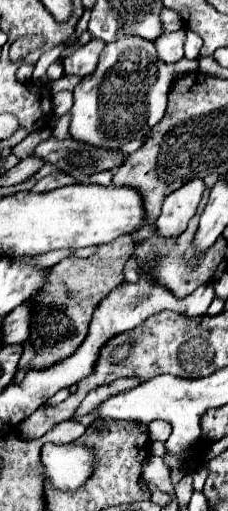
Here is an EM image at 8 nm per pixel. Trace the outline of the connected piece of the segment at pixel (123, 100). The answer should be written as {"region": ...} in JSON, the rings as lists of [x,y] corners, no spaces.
{"region":[[[119,37],[115,43],[107,43],[97,69],[73,89],[75,101],[69,111],[69,135],[75,141],[103,149],[117,149],[127,141],[143,139],[165,115],[173,77],[194,71],[198,71],[197,60],[183,58],[167,65],[157,57],[155,45],[141,37]]]}

